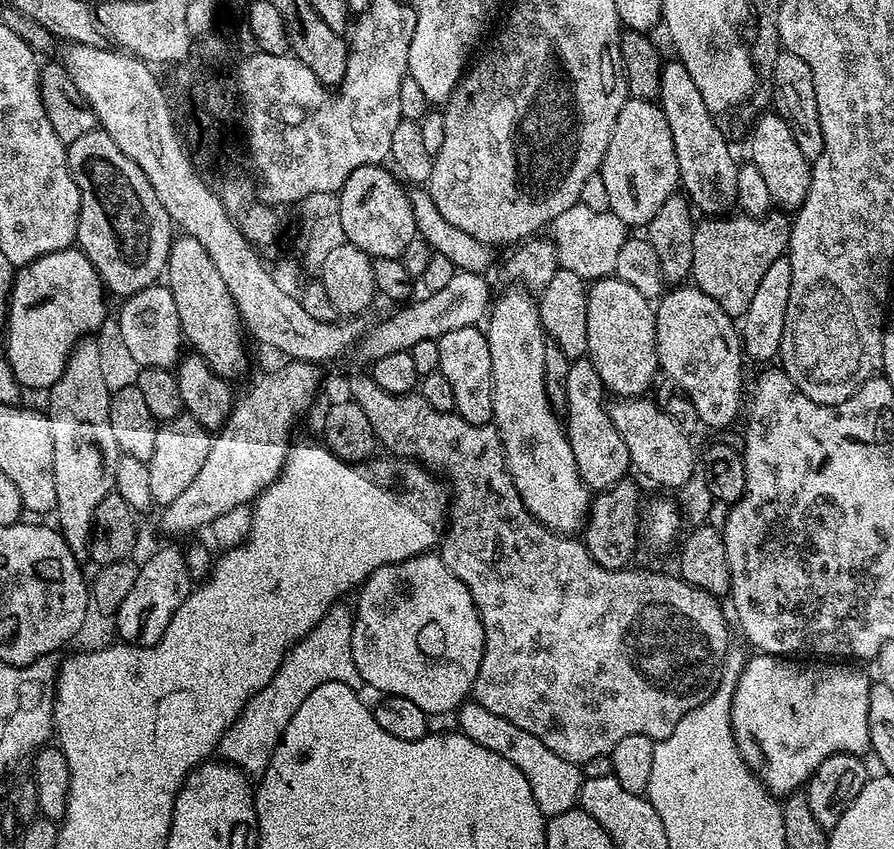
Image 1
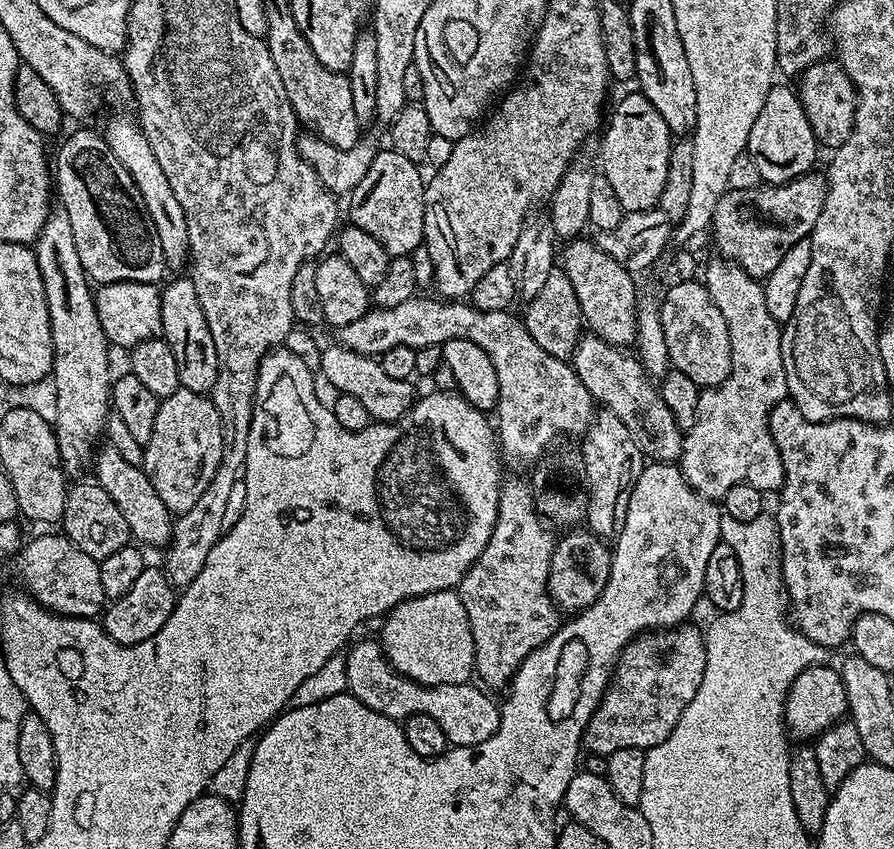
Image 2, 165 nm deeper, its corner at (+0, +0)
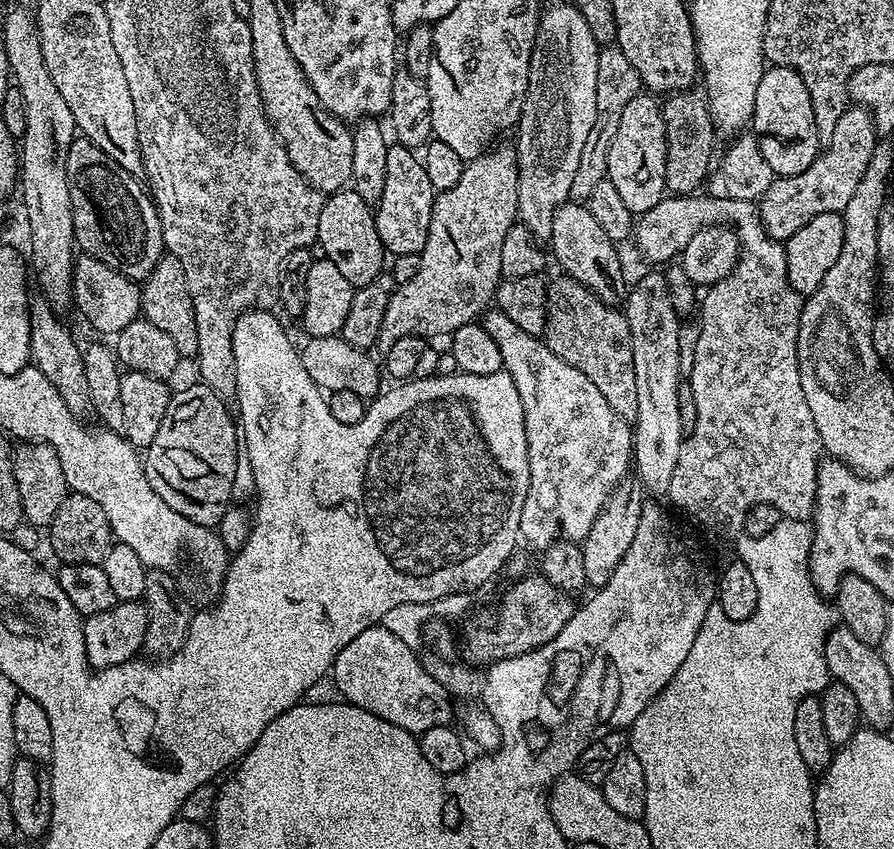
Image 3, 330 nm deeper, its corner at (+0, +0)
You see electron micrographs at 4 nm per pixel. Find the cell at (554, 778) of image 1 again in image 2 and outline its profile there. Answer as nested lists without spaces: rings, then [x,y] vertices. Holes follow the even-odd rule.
[[[375,639],[358,640],[346,652],[347,691],[358,698],[358,702],[370,706],[370,710],[378,710],[378,714],[397,722],[408,720],[414,714],[426,714],[442,726],[442,734],[446,734],[449,745],[458,748],[478,746],[478,742],[486,742],[486,738],[498,730],[500,704],[492,701],[483,687],[469,682],[428,688],[396,672]]]

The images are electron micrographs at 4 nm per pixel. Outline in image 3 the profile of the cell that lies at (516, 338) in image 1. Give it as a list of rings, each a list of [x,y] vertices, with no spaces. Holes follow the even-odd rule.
[[[575,3],[556,4],[553,8],[545,7],[541,11],[536,44],[532,47],[532,53],[530,54],[526,98],[518,121],[520,133],[517,134],[516,141],[514,141],[516,165],[518,166],[518,220],[519,223],[527,226],[535,234],[537,240],[541,242],[551,241],[554,214],[563,204],[569,203],[570,185],[574,183],[574,174],[578,170],[578,161],[582,159],[582,146],[586,142],[586,137],[590,134],[590,129],[594,126],[594,114],[598,114],[598,54],[600,49],[601,45],[597,44],[594,34],[590,34],[590,26],[586,26],[586,18],[582,14],[578,14]]]

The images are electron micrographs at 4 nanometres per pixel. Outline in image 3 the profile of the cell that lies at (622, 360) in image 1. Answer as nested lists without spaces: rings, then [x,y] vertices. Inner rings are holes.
[[[569,202],[557,210],[554,214],[550,247],[560,263],[559,271],[563,275],[582,282],[582,286],[598,294],[602,302],[613,306],[625,303],[624,268],[620,265],[619,254],[616,253],[617,245],[606,236],[601,226],[598,226],[597,219],[593,217],[587,203]]]

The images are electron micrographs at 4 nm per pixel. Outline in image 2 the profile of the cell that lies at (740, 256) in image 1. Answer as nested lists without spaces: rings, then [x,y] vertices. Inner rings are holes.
[[[813,170],[785,184],[761,183],[759,188],[750,190],[729,188],[722,202],[718,202],[710,225],[716,248],[725,256],[723,259],[747,276],[767,278],[790,246],[811,237],[828,193],[827,179],[818,172]]]

